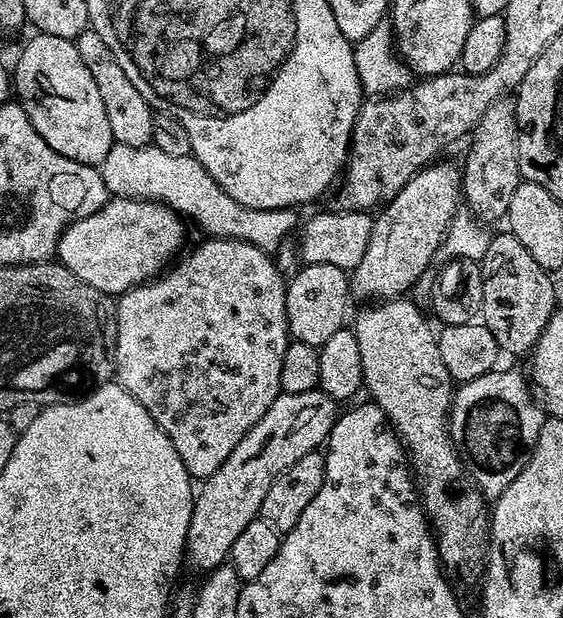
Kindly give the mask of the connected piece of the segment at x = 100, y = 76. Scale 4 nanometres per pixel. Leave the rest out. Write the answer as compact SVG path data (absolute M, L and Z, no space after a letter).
M91 27L83 35L77 37L75 43L82 63L86 63L90 75L94 75L98 95L102 95L102 103L106 107L106 119L110 119L113 142L126 147L151 145L154 110L146 103L146 99L142 99L138 87L134 87L134 83L130 83L130 79L126 79L126 71L122 71L118 59L114 59L114 51L110 51L110 47L106 47L102 35L95 33Z

